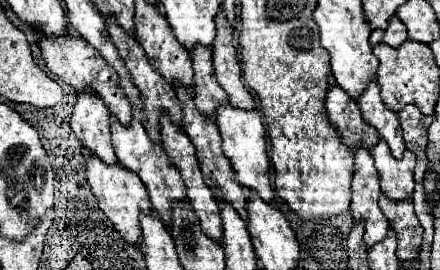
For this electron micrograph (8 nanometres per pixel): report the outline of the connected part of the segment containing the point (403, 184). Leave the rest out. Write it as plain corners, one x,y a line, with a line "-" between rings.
380,141
372,149
372,157
376,163
376,169
380,173
380,187
382,193
386,193
392,201
404,201
412,197
414,191
414,165
416,157
410,151
404,151
402,161
390,157
390,149
386,149
386,143

